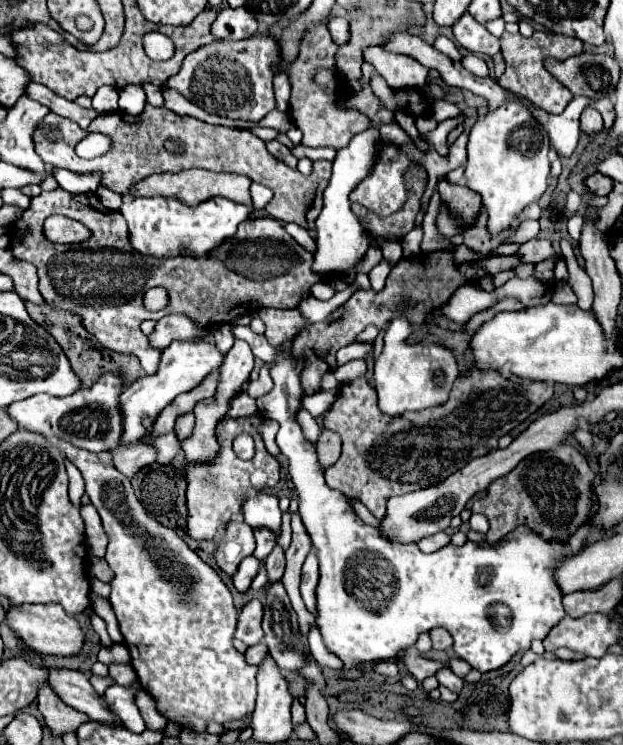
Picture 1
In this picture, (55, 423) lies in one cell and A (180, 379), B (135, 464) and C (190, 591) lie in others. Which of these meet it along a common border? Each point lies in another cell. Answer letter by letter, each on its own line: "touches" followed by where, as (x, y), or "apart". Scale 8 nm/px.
A: touches (122, 416)
B: touches (116, 448)
C: touches (79, 447)

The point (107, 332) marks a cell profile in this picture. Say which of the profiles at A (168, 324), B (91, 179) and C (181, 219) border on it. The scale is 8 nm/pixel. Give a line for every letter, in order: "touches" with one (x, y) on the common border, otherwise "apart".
A: touches (187, 318)
B: touches (76, 193)
C: touches (156, 256)

